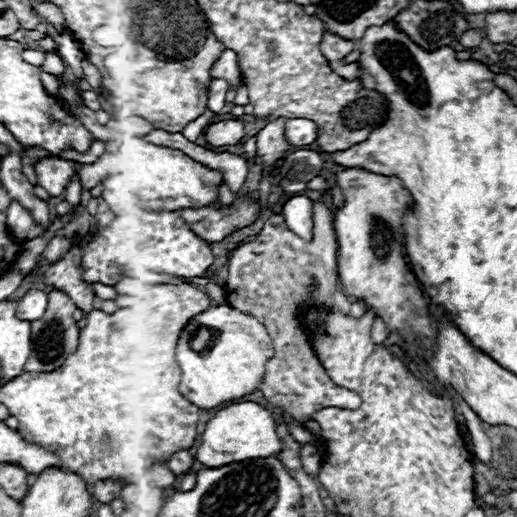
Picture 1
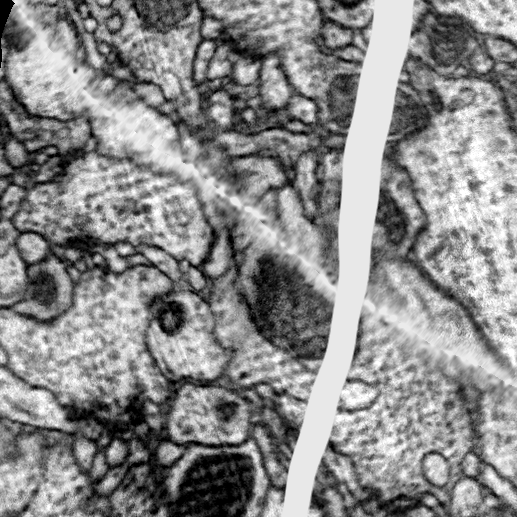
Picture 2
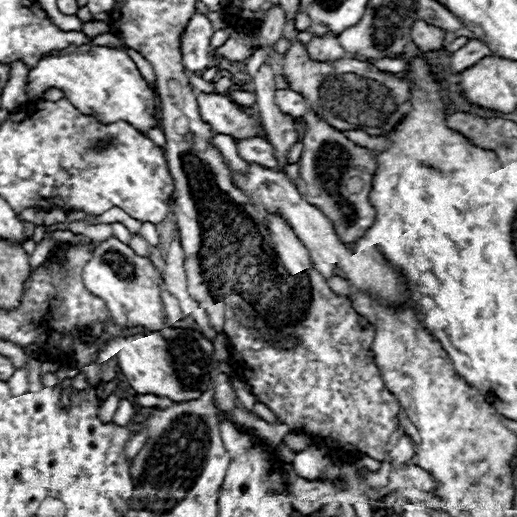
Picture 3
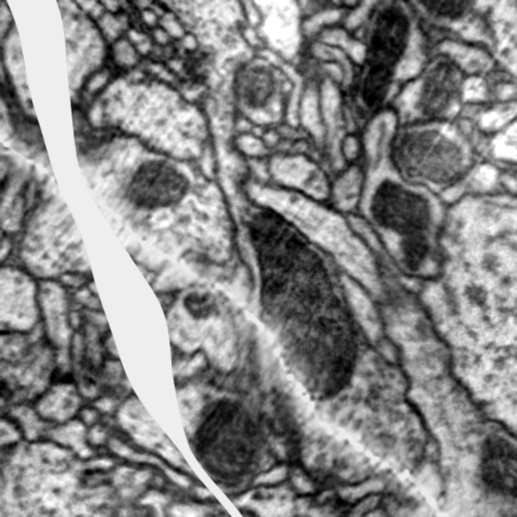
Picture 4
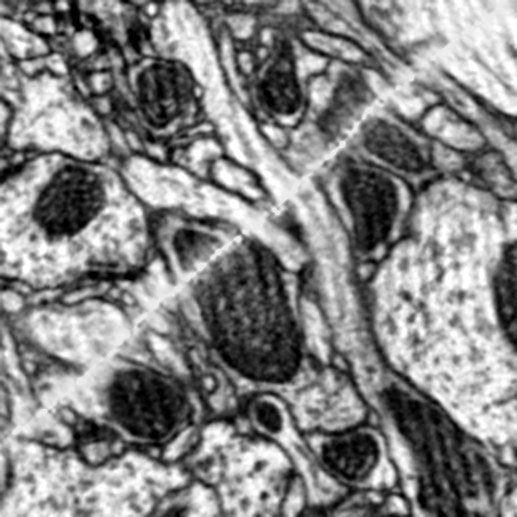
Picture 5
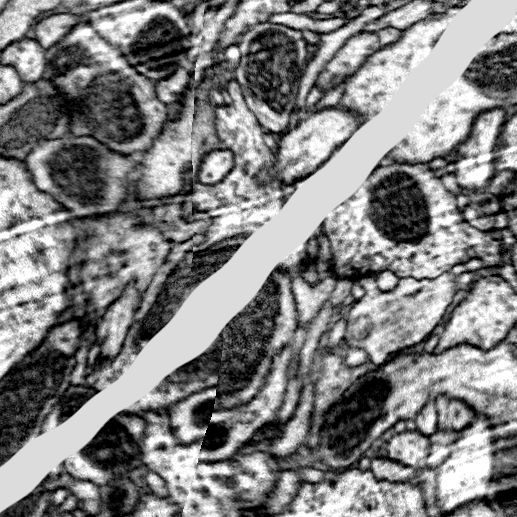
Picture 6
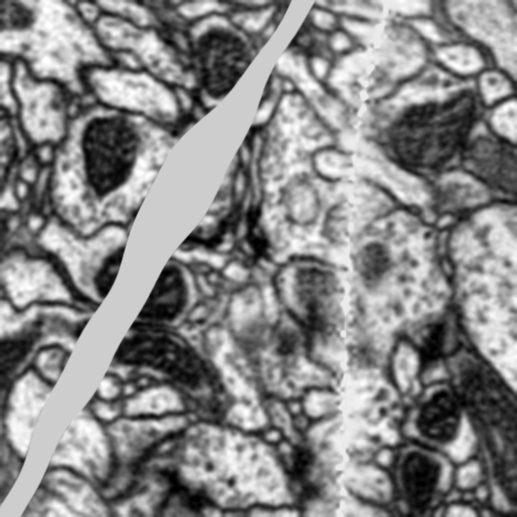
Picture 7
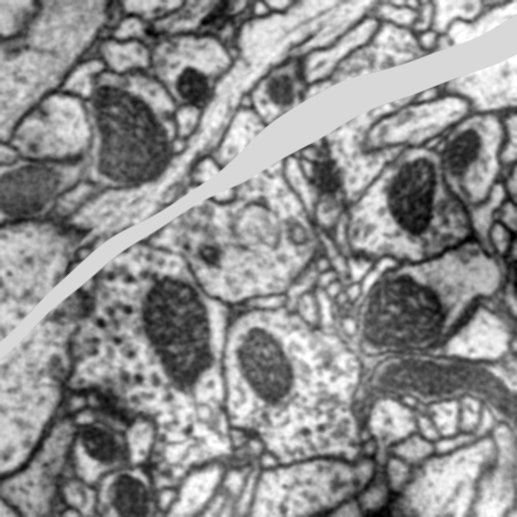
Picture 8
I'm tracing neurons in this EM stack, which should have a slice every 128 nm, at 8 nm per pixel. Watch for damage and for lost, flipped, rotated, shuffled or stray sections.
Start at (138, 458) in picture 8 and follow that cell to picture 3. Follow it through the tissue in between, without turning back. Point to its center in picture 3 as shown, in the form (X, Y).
(292, 254)

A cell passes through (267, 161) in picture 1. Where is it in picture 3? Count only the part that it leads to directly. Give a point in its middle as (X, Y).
(272, 29)

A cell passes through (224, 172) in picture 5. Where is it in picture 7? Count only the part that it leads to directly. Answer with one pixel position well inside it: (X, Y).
(331, 163)

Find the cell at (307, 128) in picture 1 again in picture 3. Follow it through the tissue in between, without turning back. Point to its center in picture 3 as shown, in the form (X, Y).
(292, 103)

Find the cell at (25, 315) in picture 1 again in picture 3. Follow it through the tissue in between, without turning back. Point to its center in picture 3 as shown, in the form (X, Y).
(3, 224)

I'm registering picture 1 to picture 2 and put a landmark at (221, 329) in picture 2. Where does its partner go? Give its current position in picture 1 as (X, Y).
(239, 337)

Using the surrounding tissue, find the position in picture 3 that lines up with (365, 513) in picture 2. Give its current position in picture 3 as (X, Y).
(294, 466)

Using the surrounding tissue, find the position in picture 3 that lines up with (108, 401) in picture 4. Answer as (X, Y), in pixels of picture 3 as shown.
(71, 333)

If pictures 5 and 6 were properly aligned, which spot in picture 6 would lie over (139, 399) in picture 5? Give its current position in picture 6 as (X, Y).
(342, 432)

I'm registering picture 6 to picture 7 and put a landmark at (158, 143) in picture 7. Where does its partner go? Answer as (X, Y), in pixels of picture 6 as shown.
(357, 203)

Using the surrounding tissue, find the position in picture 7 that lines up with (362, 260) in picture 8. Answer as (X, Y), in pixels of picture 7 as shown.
(200, 236)

